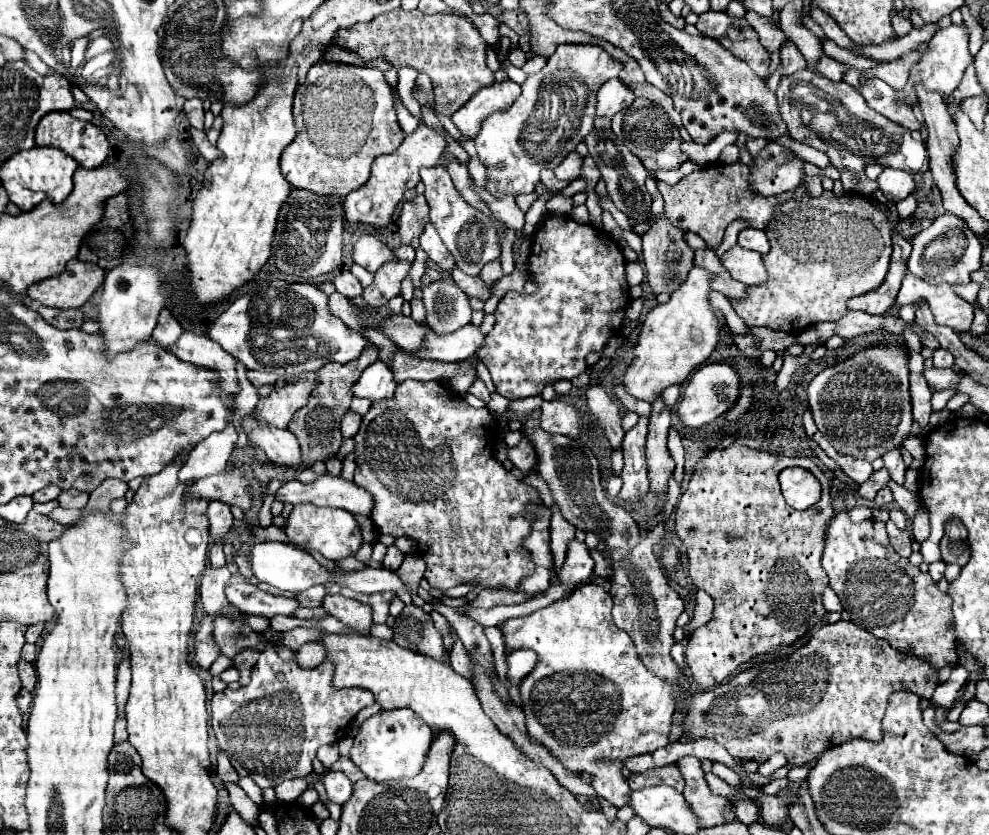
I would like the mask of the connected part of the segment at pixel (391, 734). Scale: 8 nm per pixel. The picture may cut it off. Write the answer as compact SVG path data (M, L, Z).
M409 708L393 710L393 712L377 712L369 720L365 720L353 738L351 760L359 770L375 782L385 780L401 780L413 778L425 760L425 752L433 740L431 728Z

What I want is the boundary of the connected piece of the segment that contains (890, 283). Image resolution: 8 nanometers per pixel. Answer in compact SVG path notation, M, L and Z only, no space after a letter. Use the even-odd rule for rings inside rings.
M893 244L891 266L889 266L889 272L887 272L881 288L877 288L877 292L867 292L865 296L857 296L857 298L849 300L849 308L873 312L873 314L883 314L885 310L889 310L895 304L895 296L901 288L905 270L907 270L907 262L901 258L901 246ZM867 308L883 308L883 310L867 310Z

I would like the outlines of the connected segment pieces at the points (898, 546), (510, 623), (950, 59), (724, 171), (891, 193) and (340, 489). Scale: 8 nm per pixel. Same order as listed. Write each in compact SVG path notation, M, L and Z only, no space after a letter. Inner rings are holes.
M891 520L887 522L887 534L889 534L889 540L891 540L893 548L897 550L897 554L909 558L909 554L911 554L911 534L907 534L905 530L899 530L895 526L895 522L891 522Z
M599 584L575 588L567 598L541 608L529 616L509 618L501 624L505 652L531 648L537 652L535 668L521 680L519 694L525 712L525 726L533 740L541 742L567 770L587 772L595 792L621 808L629 803L631 789L622 778L623 762L635 754L653 752L669 744L671 716L675 712L673 684L657 678L645 668L633 640L619 630L611 618L611 596Z
M965 22L963 24L951 24L947 28L937 30L937 34L929 42L929 50L923 52L921 60L911 68L911 76L909 76L907 86L901 92L897 92L899 100L903 104L909 104L909 106L917 100L917 94L913 92L913 80L921 80L921 84L925 84L925 88L937 90L943 96L949 96L959 86L967 64L973 62L973 56L971 56L969 48L967 48L967 38L969 38L969 28L967 28Z
M715 162L703 170L695 170L677 184L667 184L657 180L657 188L665 200L665 214L677 224L679 228L687 228L689 232L695 232L701 236L709 248L715 248L723 240L723 232L729 226L729 222L737 218L745 218L751 228L765 228L773 220L773 212L779 204L795 198L803 198L809 194L807 184L803 182L797 190L793 192L783 192L779 196L761 196L751 190L749 184L749 168L743 166L741 162L735 162L731 166Z
M885 168L877 178L877 184L881 192L893 202L907 198L915 190L913 176L909 172L901 172L899 168Z
M319 476L311 484L301 484L299 480L283 482L277 490L275 500L289 504L313 504L313 506L335 506L351 514L369 516L373 500L369 492L357 488L355 482L345 482L337 476Z

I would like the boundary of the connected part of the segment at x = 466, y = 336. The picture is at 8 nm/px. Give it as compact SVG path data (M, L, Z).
M467 324L465 328L459 328L453 334L435 334L429 336L429 348L425 352L419 352L421 358L433 358L441 362L459 362L465 358L471 358L479 346L483 344L485 334L479 326Z

